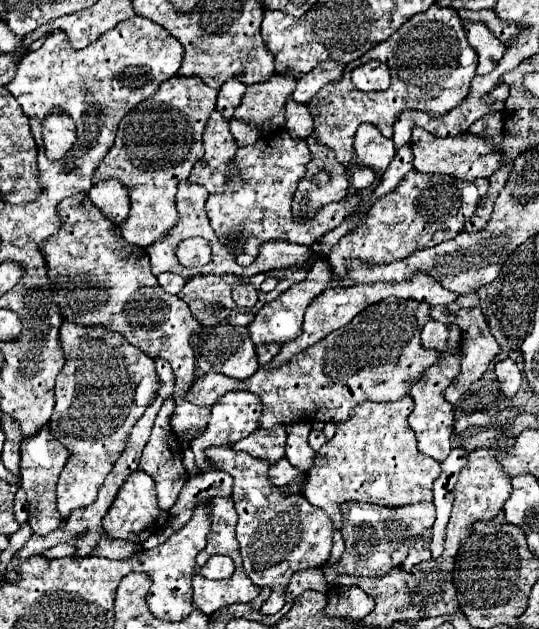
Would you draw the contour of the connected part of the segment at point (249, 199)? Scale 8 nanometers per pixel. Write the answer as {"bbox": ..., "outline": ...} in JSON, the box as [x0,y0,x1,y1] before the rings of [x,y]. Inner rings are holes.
{"bbox":[207,130,361,266],"outline":[[[287,130],[269,132],[261,136],[255,146],[249,146],[249,160],[231,160],[227,188],[217,194],[209,194],[207,198],[207,216],[217,236],[225,240],[225,236],[237,236],[243,248],[237,252],[237,262],[241,266],[249,266],[255,256],[259,244],[267,240],[287,240],[295,244],[311,246],[317,238],[339,226],[349,214],[357,212],[361,200],[357,196],[349,196],[343,202],[333,202],[323,206],[323,218],[309,220],[305,224],[295,224],[291,214],[291,200],[297,190],[299,178],[305,174],[305,166],[311,160],[311,152],[305,140],[295,140]]]}

